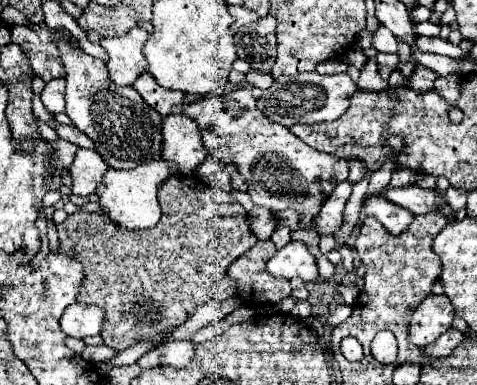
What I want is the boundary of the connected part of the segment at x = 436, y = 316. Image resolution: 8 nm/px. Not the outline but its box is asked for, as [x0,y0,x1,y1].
[408,295,454,347]

